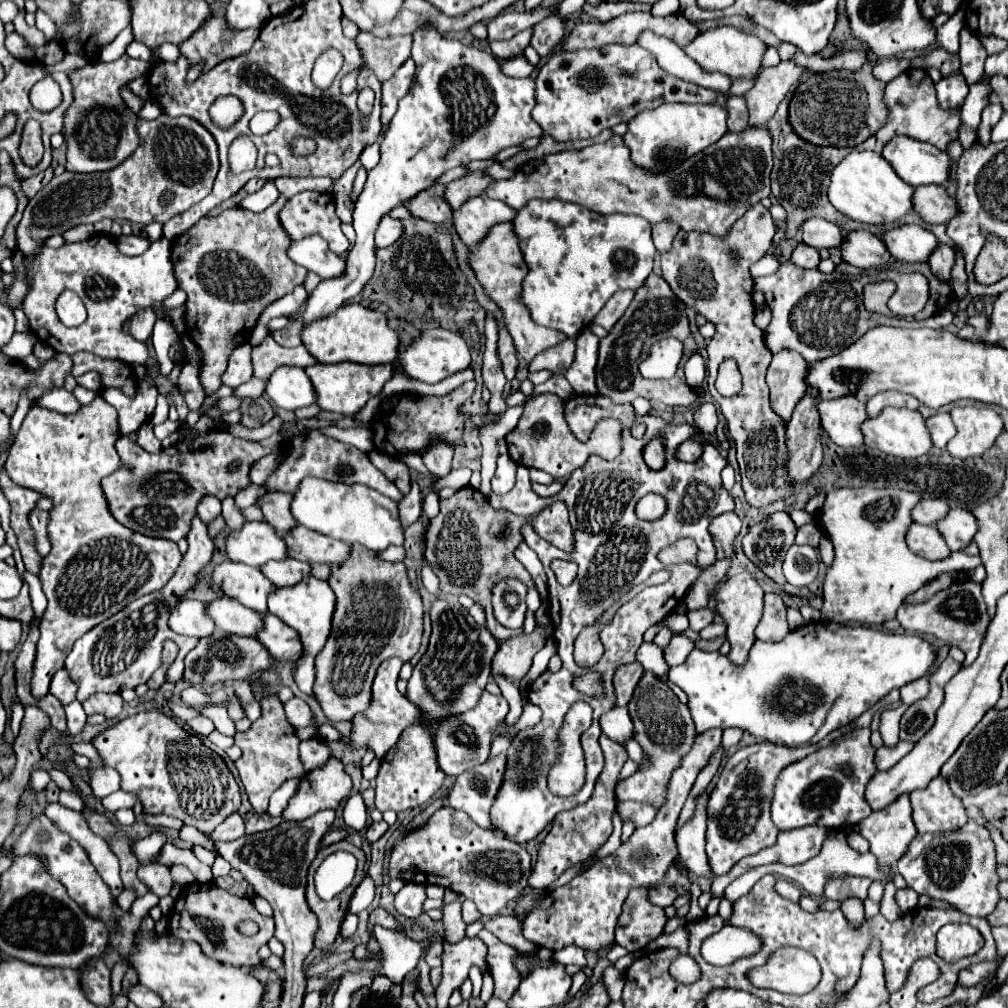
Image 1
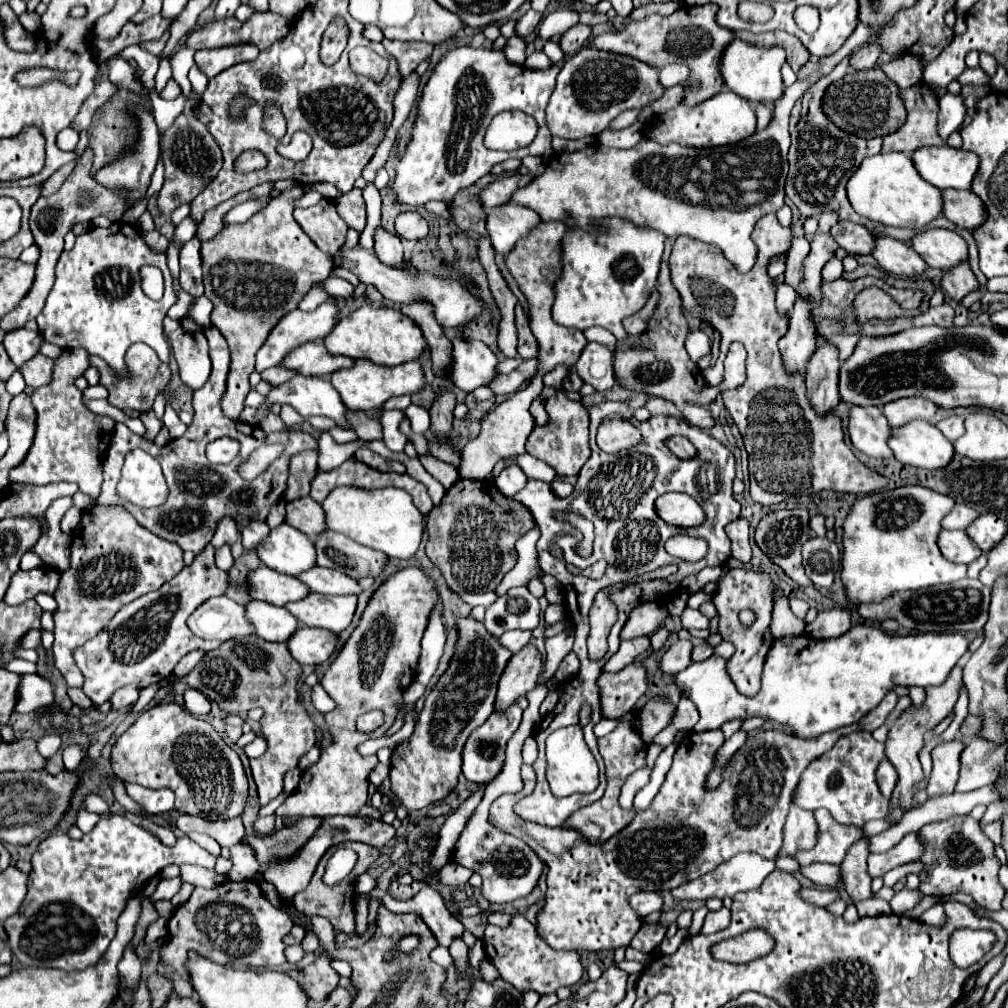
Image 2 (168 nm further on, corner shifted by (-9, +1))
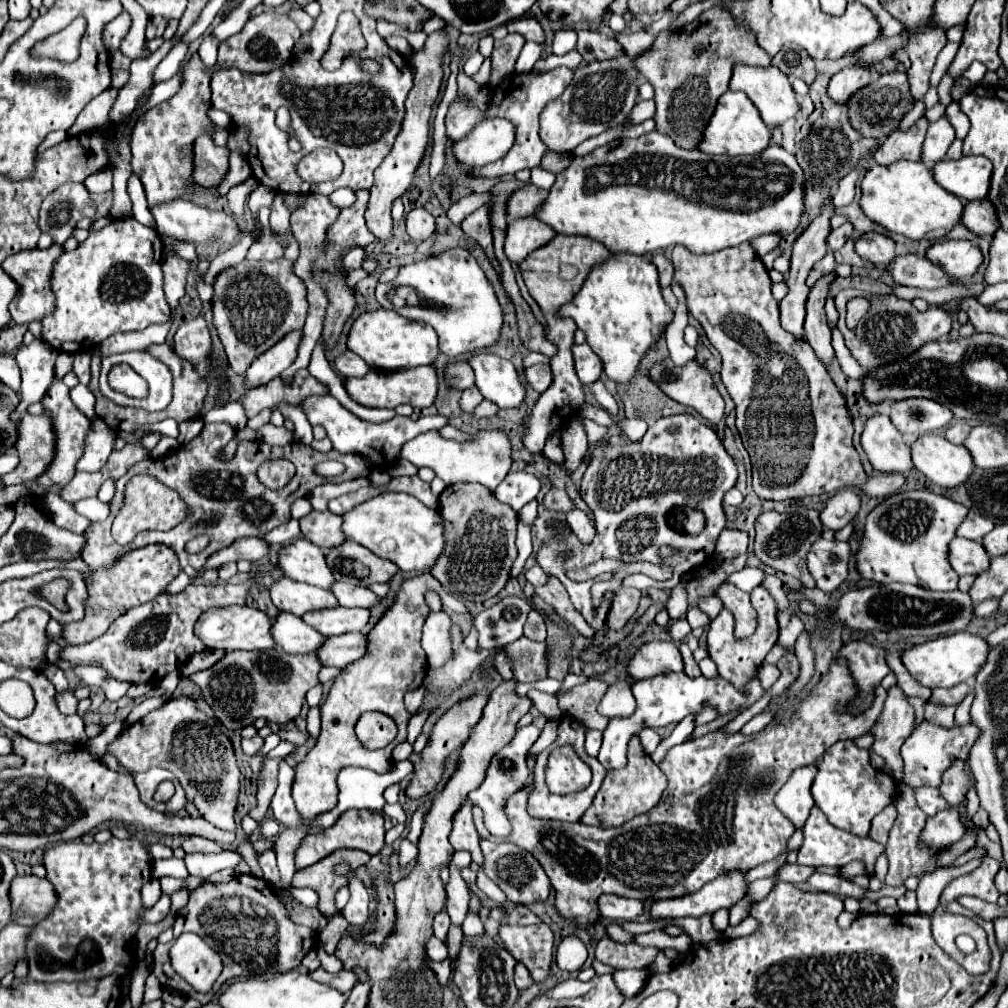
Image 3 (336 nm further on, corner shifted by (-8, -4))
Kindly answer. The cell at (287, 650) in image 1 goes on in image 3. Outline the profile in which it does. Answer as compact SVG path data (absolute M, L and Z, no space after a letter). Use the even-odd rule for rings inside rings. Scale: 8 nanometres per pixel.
M344 633L328 637L318 649L318 659L324 667L346 667L364 657L368 647L368 637L364 633Z

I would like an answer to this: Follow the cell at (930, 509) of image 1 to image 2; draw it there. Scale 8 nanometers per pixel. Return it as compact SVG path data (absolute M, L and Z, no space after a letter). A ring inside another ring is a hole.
M955 504L953 510L941 520L941 526L947 530L965 530L969 522L973 522L977 518L977 510L963 506L963 504Z

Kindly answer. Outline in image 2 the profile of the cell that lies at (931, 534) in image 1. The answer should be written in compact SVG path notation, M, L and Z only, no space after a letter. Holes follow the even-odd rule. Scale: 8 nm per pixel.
M941 530L937 538L941 554L955 564L971 564L981 556L981 550L969 540L963 530Z

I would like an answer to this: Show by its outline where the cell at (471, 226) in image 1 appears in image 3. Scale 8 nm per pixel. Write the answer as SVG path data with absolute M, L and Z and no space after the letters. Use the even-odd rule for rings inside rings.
M536 217L516 219L508 223L504 253L512 263L518 263L524 261L532 251L544 247L552 237L556 237L556 231Z

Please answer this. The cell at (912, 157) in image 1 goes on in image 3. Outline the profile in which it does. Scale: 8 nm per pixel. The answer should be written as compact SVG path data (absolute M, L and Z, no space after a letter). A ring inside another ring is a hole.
M982 155L962 157L958 161L944 159L934 165L934 177L944 189L956 193L962 201L986 199L992 179L992 161Z

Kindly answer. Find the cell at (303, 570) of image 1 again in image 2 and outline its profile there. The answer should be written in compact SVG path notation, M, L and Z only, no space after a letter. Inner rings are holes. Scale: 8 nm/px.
M313 566L313 568L297 574L295 578L305 582L311 592L319 592L319 594L335 596L335 594L359 594L361 592L361 586L347 574L343 574L339 570L321 568L321 566Z

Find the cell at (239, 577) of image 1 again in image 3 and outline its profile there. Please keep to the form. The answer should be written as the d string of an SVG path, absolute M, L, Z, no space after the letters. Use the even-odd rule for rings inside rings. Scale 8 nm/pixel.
M288 577L276 581L270 589L270 595L280 611L288 611L298 617L302 617L306 611L312 609L328 609L338 605L336 597L330 591L292 581Z

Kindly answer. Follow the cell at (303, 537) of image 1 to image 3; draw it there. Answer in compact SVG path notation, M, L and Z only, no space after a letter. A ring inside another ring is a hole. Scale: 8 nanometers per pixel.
M346 541L344 545L330 549L326 557L336 577L368 579L368 585L388 583L400 571L392 561L376 557L370 549L364 549L354 541Z

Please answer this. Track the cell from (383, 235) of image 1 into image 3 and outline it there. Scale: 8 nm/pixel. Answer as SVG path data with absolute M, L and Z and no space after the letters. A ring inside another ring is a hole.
M418 207L418 209L412 209L406 217L406 229L408 229L408 235L414 239L414 241L424 241L424 239L430 239L434 235L434 217L432 213L428 213L426 209Z

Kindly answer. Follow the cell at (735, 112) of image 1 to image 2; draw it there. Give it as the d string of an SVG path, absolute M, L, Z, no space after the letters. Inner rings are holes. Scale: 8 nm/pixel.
M757 104L755 114L757 114L757 130L763 130L771 120L771 108L767 108L765 104Z

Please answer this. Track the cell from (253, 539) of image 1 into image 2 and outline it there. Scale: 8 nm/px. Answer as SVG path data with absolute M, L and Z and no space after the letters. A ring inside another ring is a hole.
M285 522L275 526L269 536L257 544L255 552L261 564L291 576L315 566L313 540Z

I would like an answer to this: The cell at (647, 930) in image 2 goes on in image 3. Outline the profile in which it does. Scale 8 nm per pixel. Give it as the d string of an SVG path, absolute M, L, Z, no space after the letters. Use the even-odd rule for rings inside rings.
M608 935L596 945L596 959L616 969L648 969L658 955L654 947L640 947L636 943L616 943Z

